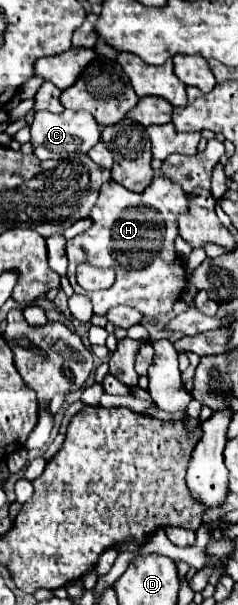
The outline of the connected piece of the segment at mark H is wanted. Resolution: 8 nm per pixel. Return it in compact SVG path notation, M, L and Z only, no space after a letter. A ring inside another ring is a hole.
M158 176L144 194L126 190L116 182L106 182L100 188L100 196L92 208L92 228L76 238L68 240L68 280L76 294L84 294L94 304L94 314L106 316L114 306L130 306L140 310L144 316L158 316L170 312L174 302L180 298L186 286L186 270L180 256L176 256L174 240L178 236L178 214L170 210L172 218L156 218L156 210L146 206L182 206L182 214L188 206L186 192L176 182ZM148 210L148 212L146 212ZM90 264L98 268L112 268L116 272L116 282L112 288L102 292L86 292L76 282L76 266Z

